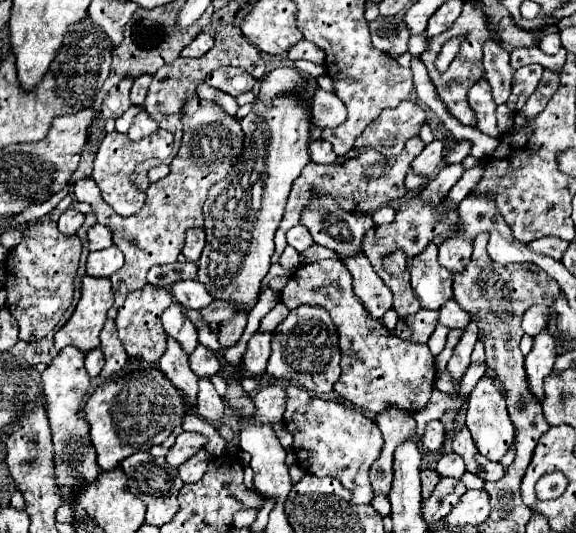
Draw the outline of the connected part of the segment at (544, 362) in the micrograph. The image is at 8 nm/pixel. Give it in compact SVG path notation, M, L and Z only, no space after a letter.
M544 329L534 337L534 347L526 355L526 363L524 363L528 389L532 387L532 395L536 397L536 401L544 399L544 379L548 377L548 373L552 373L554 361L556 361L554 337L548 329Z

